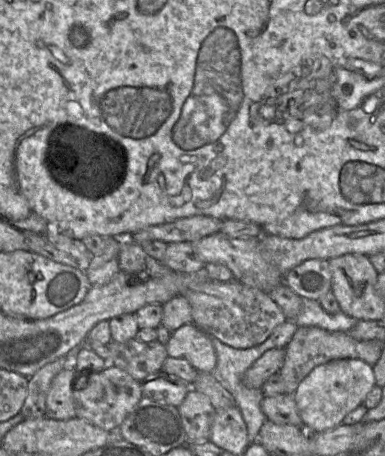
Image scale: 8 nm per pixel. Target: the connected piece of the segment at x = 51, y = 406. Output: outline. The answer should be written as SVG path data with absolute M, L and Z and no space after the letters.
M65 367L52 380L46 398L46 417L67 420L77 417L73 398L75 370Z

